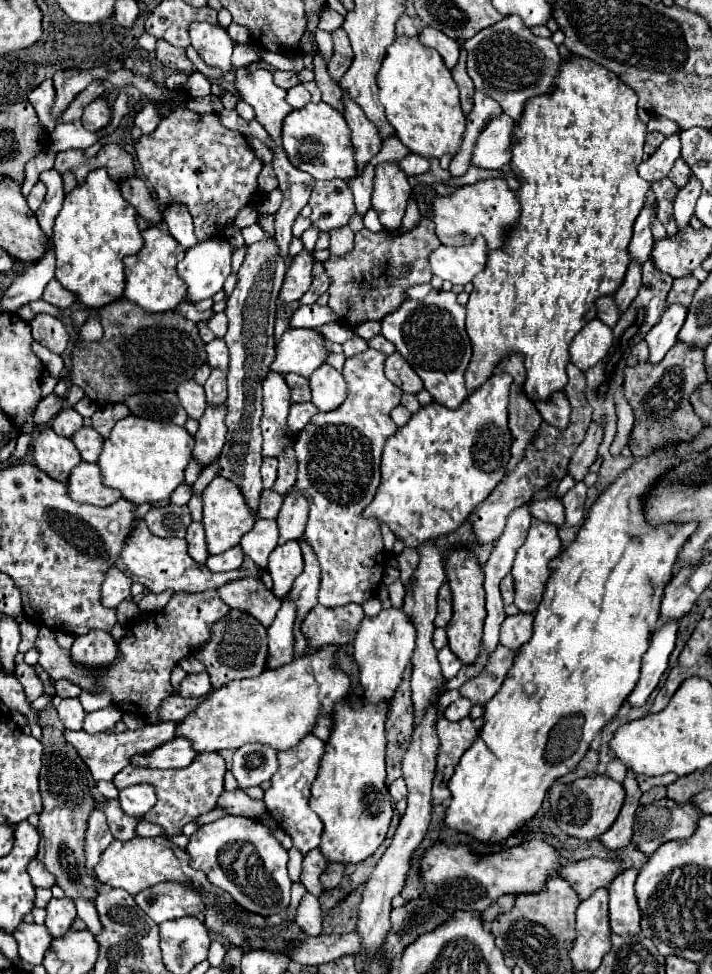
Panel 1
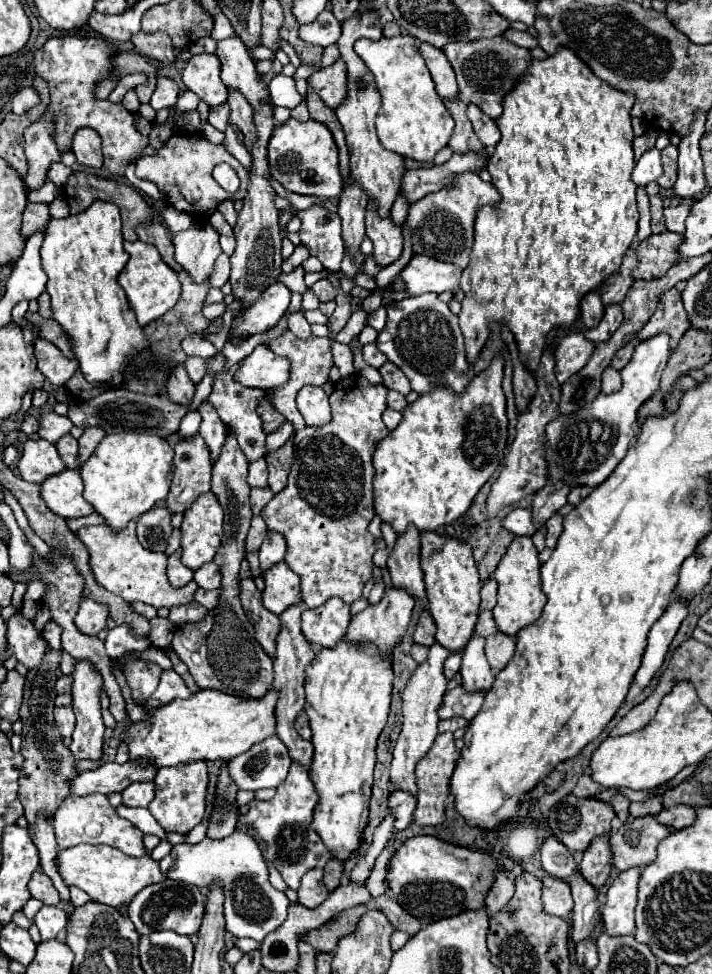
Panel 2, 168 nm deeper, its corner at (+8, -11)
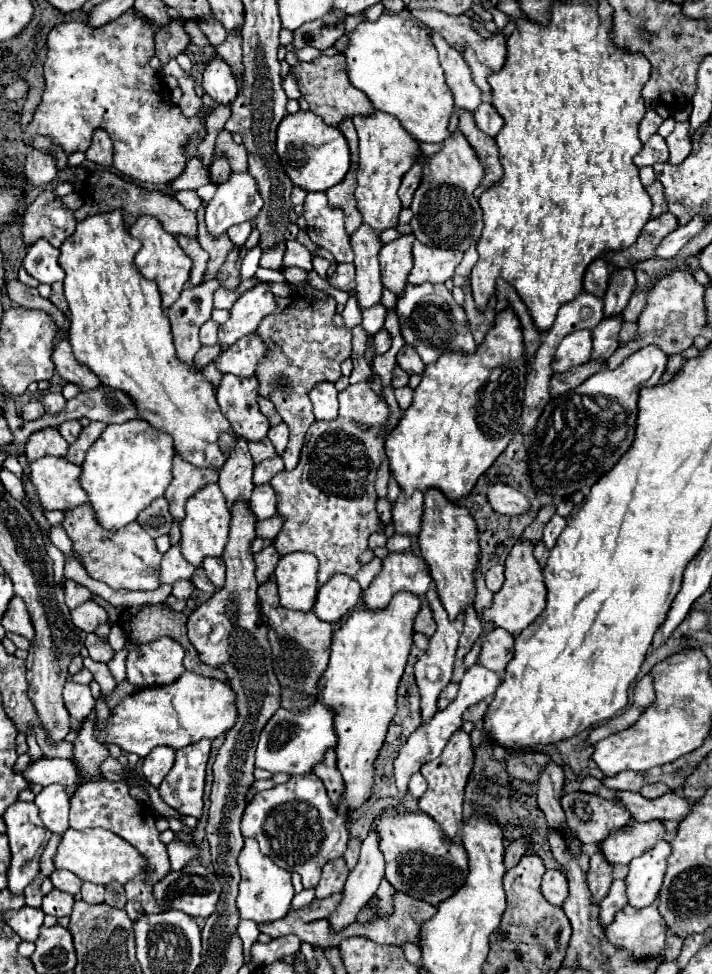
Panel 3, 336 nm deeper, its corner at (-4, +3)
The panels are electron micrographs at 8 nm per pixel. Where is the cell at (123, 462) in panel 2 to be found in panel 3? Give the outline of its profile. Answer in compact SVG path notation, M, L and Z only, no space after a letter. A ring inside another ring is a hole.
M128 420L124 424L110 424L102 436L92 444L82 464L80 484L88 492L98 522L106 530L120 530L134 522L138 512L164 496L172 482L172 436L152 428L146 420Z

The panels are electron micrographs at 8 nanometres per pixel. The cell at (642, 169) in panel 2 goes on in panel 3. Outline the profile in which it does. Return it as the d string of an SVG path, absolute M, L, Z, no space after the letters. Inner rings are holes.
M654 134L642 148L642 152L638 156L634 156L634 164L638 168L644 166L654 166L658 162L666 162L668 160L668 146L666 140L660 134Z

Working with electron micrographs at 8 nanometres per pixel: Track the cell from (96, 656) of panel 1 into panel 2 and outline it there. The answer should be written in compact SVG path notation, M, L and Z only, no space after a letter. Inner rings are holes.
M76 662L76 670L72 674L74 684L72 684L72 708L76 714L76 728L72 734L72 744L70 750L74 758L80 760L100 760L102 756L102 736L104 736L104 722L100 714L100 688L102 688L102 678L100 674L88 664L88 662Z

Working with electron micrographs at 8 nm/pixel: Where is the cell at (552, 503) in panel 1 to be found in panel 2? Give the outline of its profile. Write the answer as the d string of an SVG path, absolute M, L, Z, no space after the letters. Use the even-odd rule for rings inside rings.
M526 508L510 510L506 516L500 518L500 524L516 536L532 536L536 532L536 528L532 526L532 514Z

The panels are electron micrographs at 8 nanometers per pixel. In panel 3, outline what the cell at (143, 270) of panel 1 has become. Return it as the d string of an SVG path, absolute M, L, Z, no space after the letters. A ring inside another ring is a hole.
M150 216L138 218L130 226L130 234L142 242L142 248L140 248L140 252L134 258L134 264L136 264L138 272L144 278L154 280L158 284L158 290L160 290L160 296L162 296L162 308L164 310L170 308L180 298L180 292L184 290L186 282L190 280L190 264L192 262L188 260L184 250L178 246L176 238L172 234L164 232L162 224L156 218L150 218Z

